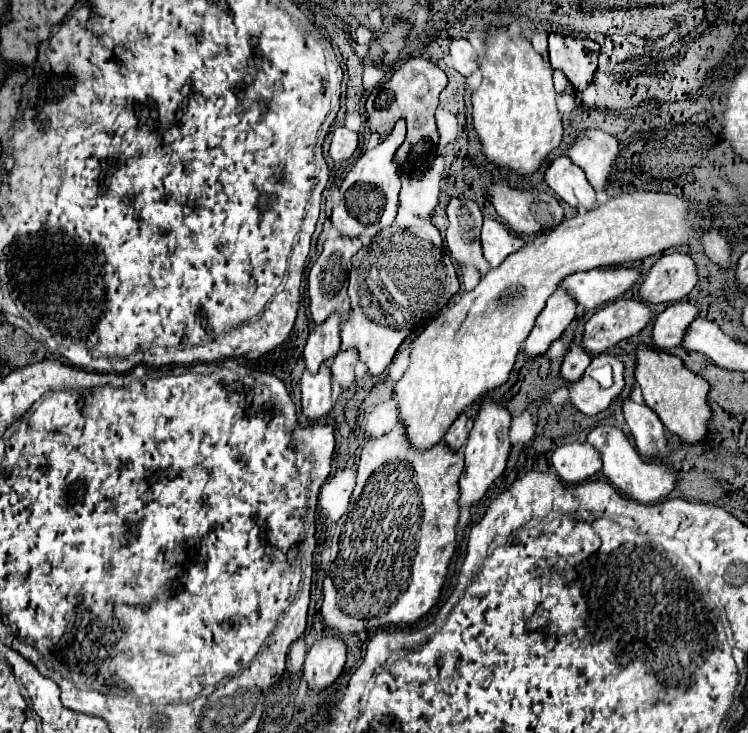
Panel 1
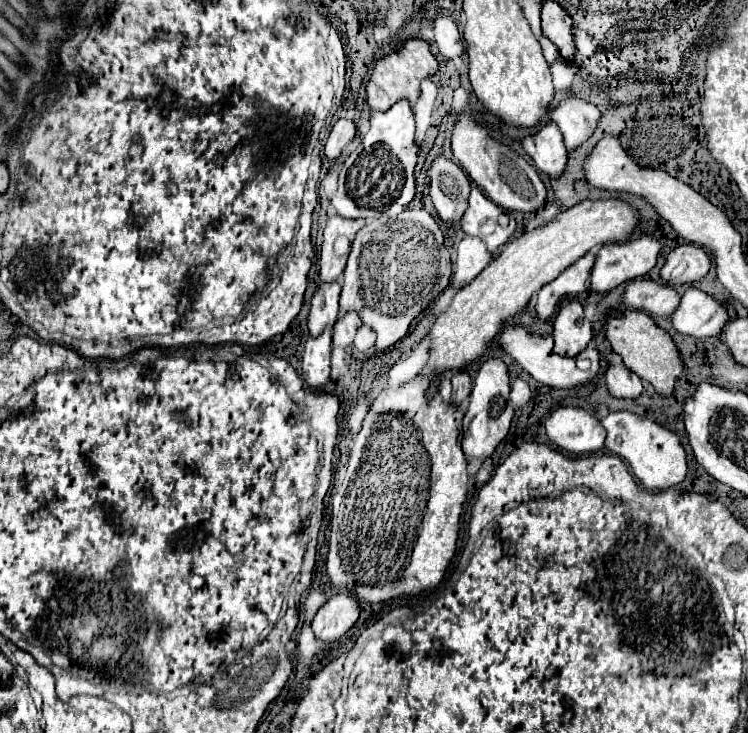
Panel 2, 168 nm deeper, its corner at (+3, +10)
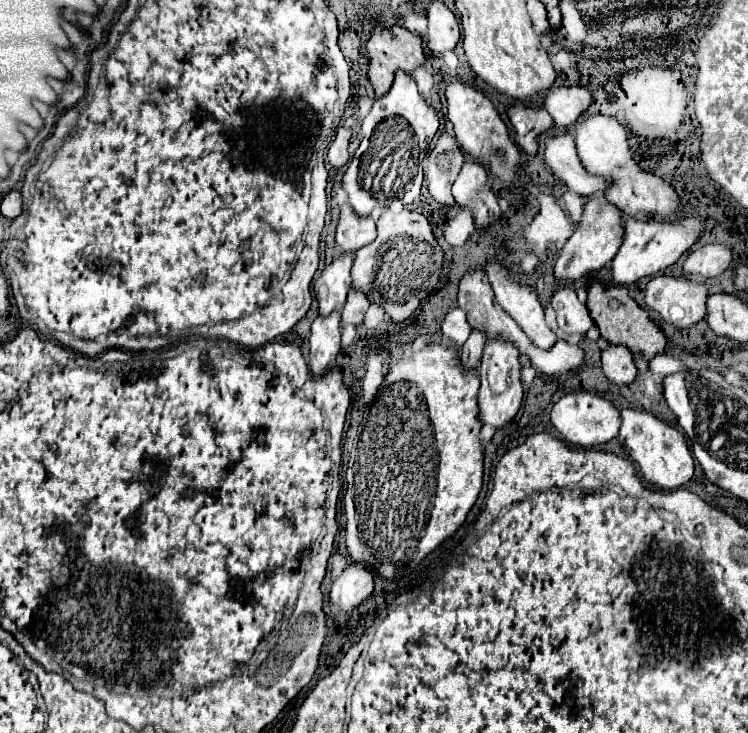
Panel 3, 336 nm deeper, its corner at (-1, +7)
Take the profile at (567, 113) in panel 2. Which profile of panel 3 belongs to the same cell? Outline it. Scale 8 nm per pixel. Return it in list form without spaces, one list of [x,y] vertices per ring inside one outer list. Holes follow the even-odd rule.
[[[559,85],[547,89],[543,107],[551,115],[557,127],[569,127],[589,107],[591,95],[581,85]]]

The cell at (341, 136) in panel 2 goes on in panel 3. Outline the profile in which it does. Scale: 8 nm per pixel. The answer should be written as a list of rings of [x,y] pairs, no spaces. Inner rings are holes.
[[[339,127],[335,139],[333,139],[331,147],[329,147],[329,153],[327,153],[329,163],[331,163],[335,169],[343,167],[343,165],[349,161],[349,151],[347,151],[349,139],[351,139],[351,131],[345,129],[345,127]]]

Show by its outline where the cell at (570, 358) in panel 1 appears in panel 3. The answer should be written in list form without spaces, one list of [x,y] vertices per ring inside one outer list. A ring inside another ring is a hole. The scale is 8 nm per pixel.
[[[567,285],[557,287],[551,299],[551,307],[557,313],[559,329],[565,333],[585,333],[589,327],[593,327],[589,311],[577,299],[577,293],[573,287],[567,287]]]

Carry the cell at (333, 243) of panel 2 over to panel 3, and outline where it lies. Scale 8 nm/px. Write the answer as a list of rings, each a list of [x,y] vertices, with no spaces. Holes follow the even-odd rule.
[[[349,203],[341,205],[341,219],[337,225],[335,243],[339,251],[355,253],[359,247],[371,243],[377,237],[375,219],[371,215],[361,217],[357,215]]]

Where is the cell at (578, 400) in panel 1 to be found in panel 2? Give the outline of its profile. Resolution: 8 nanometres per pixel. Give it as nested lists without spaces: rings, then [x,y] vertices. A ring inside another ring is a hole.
[[[505,328],[499,336],[499,344],[503,346],[503,350],[507,350],[519,364],[523,370],[527,370],[537,382],[541,384],[547,384],[551,388],[561,388],[561,390],[567,390],[567,388],[579,388],[579,386],[585,386],[589,382],[593,382],[593,378],[599,374],[599,350],[589,346],[585,348],[577,358],[589,358],[591,360],[591,370],[589,372],[583,372],[575,366],[575,360],[577,358],[565,358],[565,356],[559,356],[553,352],[553,338],[547,336],[547,338],[539,338],[539,336],[531,336],[525,328]]]

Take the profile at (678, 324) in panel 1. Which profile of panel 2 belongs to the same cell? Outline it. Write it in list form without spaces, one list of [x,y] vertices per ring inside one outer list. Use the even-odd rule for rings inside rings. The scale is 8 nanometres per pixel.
[[[693,286],[685,290],[677,310],[671,314],[673,328],[695,338],[715,336],[727,320],[727,310],[715,298]]]

